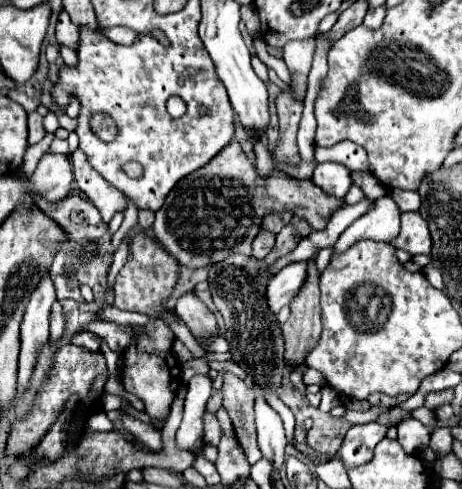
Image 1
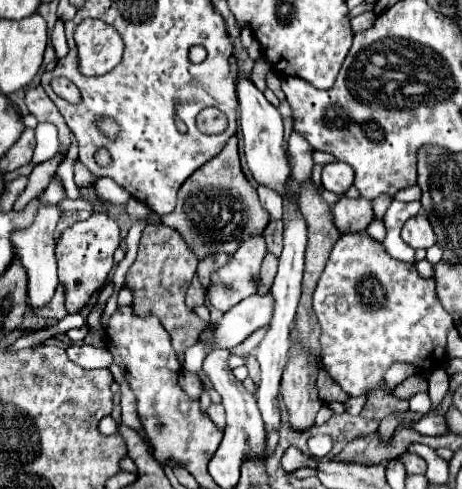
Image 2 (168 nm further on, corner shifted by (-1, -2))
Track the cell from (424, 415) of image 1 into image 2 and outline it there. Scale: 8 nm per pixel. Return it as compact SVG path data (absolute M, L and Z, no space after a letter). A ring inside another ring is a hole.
M417 393L409 399L409 405L411 405L411 411L417 411L417 413L425 413L427 411L427 393Z

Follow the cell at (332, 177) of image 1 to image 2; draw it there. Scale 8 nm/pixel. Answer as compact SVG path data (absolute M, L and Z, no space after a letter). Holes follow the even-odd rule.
M333 161L323 167L321 183L327 191L333 191L337 195L343 195L353 185L353 169L341 161Z

